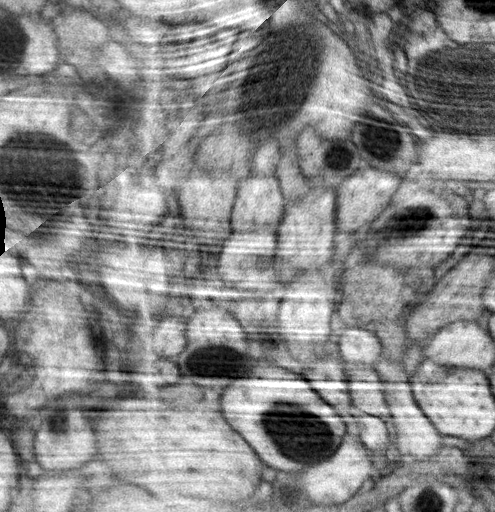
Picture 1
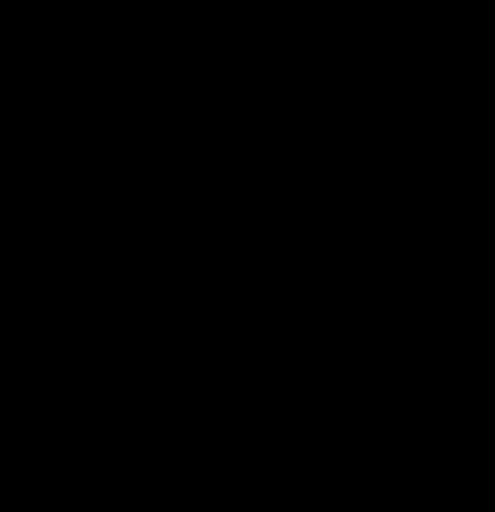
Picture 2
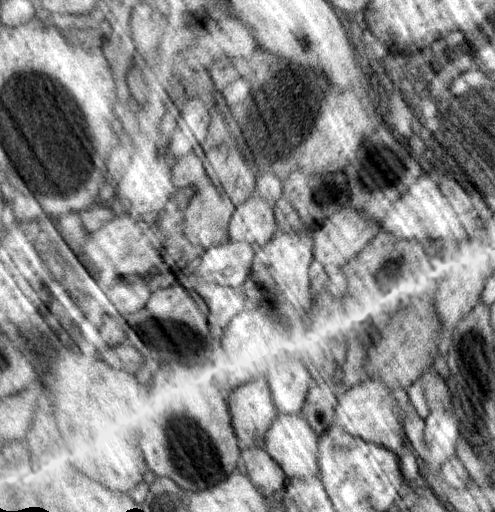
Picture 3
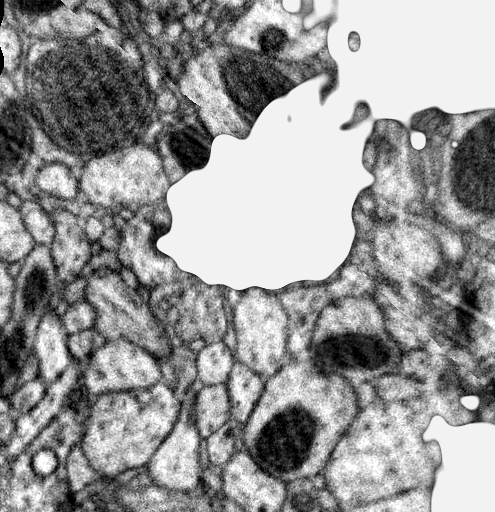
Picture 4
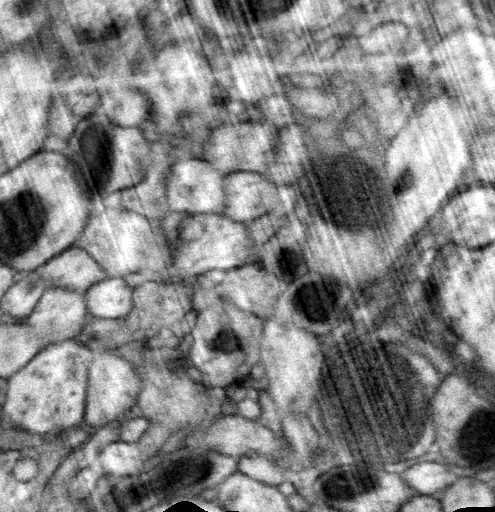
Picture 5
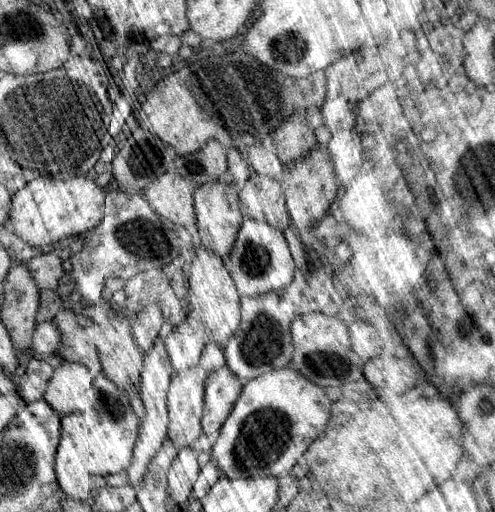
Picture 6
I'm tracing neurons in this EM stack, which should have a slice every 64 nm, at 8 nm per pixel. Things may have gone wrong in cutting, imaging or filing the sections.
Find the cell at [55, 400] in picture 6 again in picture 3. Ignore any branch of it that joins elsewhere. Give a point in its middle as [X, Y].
[366, 413]

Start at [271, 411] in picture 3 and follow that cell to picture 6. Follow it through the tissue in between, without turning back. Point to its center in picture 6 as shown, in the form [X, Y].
[222, 391]

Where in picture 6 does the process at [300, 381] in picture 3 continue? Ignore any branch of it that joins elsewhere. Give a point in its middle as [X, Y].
[185, 347]

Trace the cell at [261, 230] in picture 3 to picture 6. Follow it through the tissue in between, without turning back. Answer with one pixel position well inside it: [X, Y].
[264, 199]

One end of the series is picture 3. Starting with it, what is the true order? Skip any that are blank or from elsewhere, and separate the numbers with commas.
3, 5, 4, 1, 6

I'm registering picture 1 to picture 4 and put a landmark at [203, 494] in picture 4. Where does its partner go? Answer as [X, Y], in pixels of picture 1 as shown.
[394, 474]

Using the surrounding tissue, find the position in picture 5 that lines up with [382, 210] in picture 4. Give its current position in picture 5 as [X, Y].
[225, 93]

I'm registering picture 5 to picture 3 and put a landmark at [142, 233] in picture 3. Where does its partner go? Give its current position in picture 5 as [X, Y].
[198, 91]

